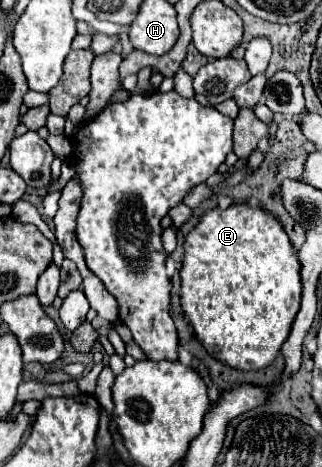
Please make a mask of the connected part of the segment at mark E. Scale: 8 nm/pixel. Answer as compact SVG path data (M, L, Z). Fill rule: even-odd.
M232 204L228 206L226 210L220 210L220 208L214 208L214 210L208 210L200 224L186 236L186 244L184 244L184 262L182 262L182 270L180 270L180 276L182 276L182 310L184 314L188 316L194 332L196 332L196 338L202 342L202 346L206 348L206 352L210 356L214 356L216 360L220 362L226 362L230 368L236 368L236 370L262 370L266 366L270 366L276 358L276 354L280 352L284 340L288 338L290 334L290 328L292 328L292 322L298 314L298 308L300 308L300 292L302 292L302 284L300 284L300 262L298 262L298 256L294 254L292 250L292 244L288 240L288 234L284 232L282 224L270 216L266 210L262 208L252 208L248 204Z

